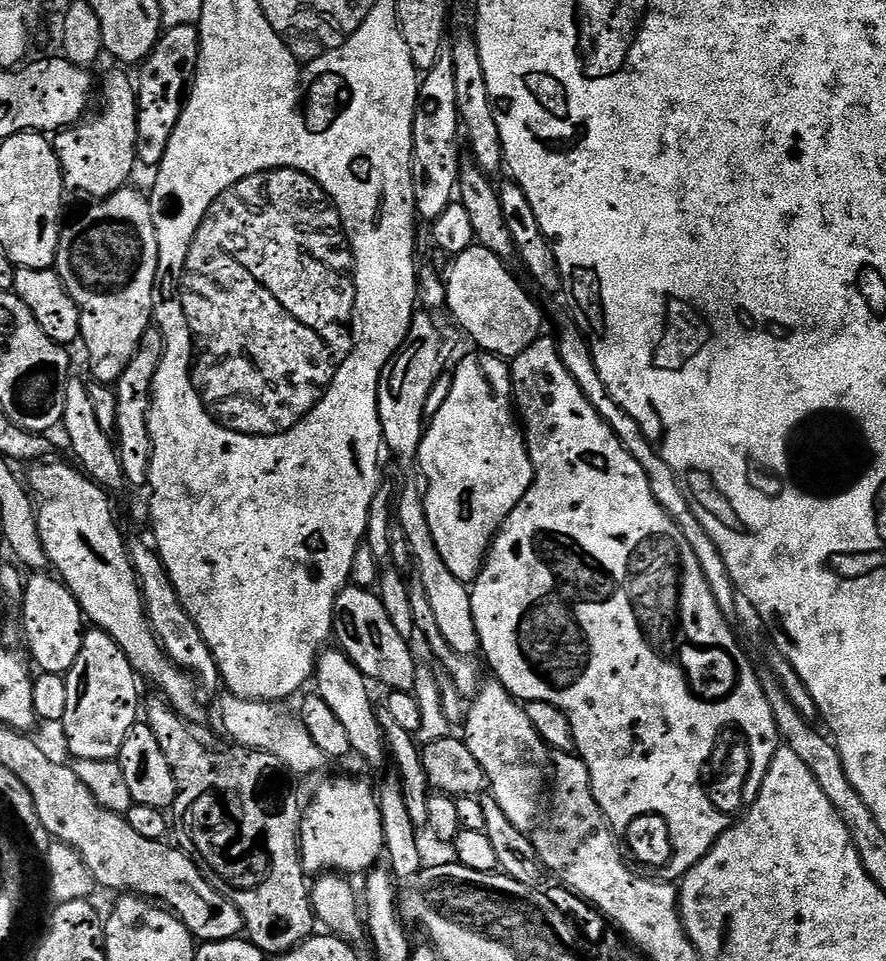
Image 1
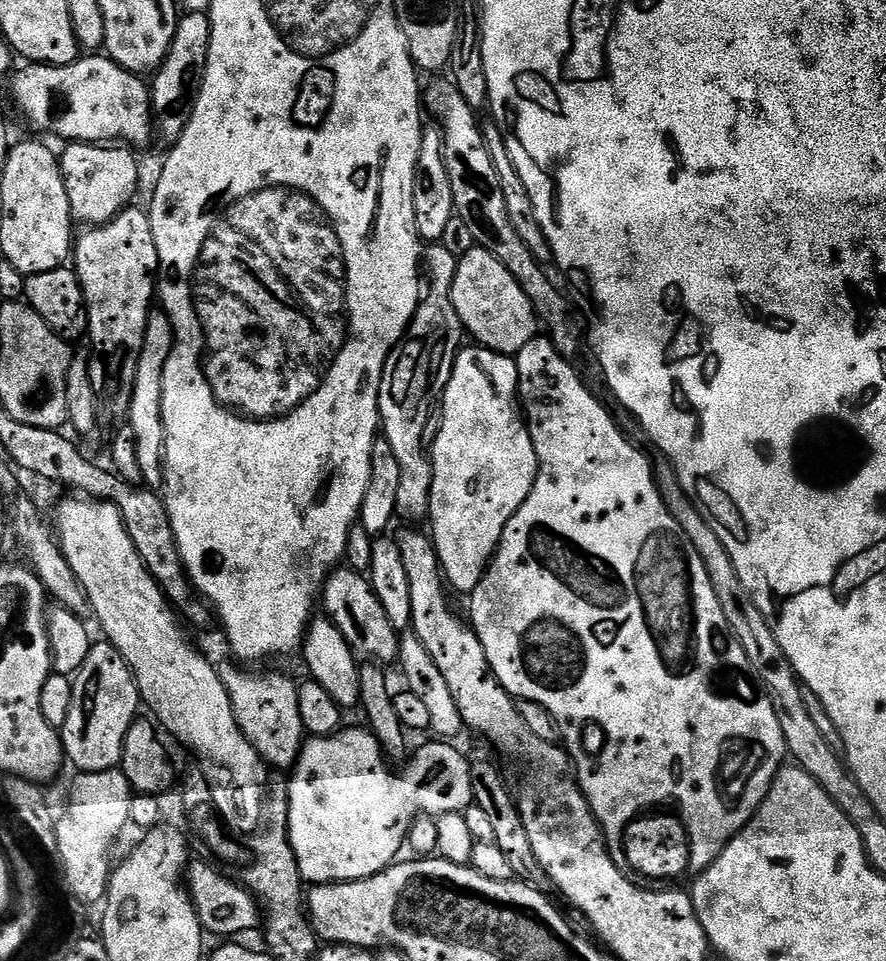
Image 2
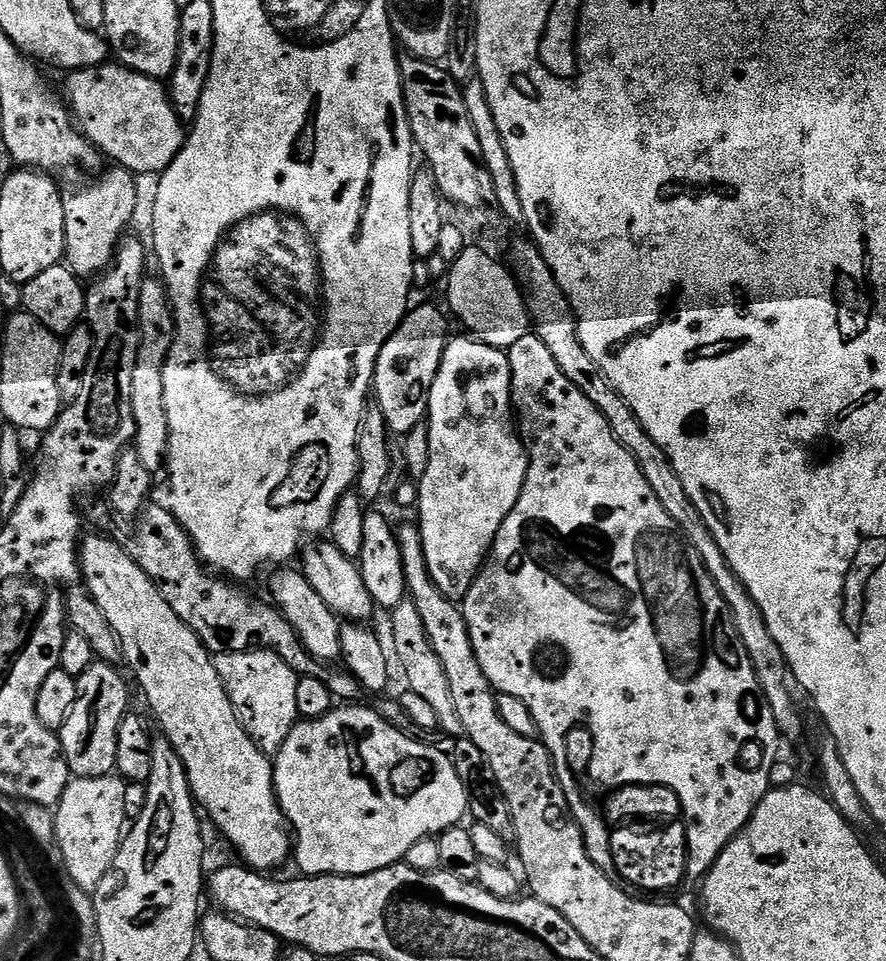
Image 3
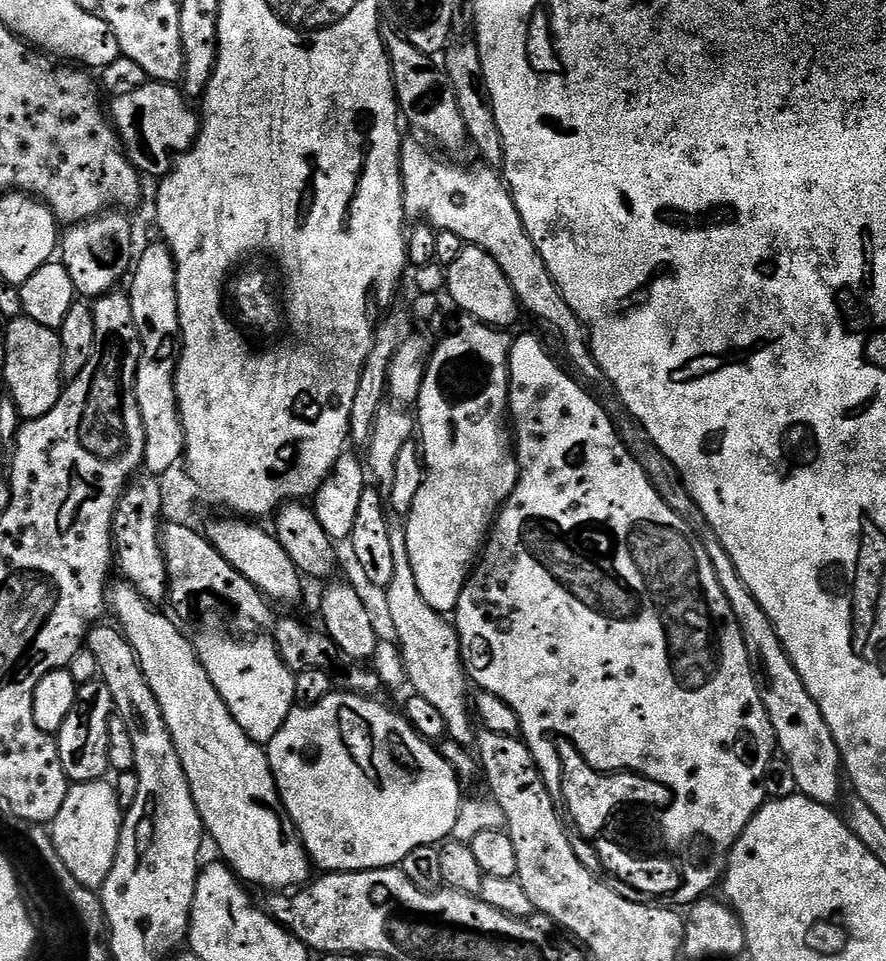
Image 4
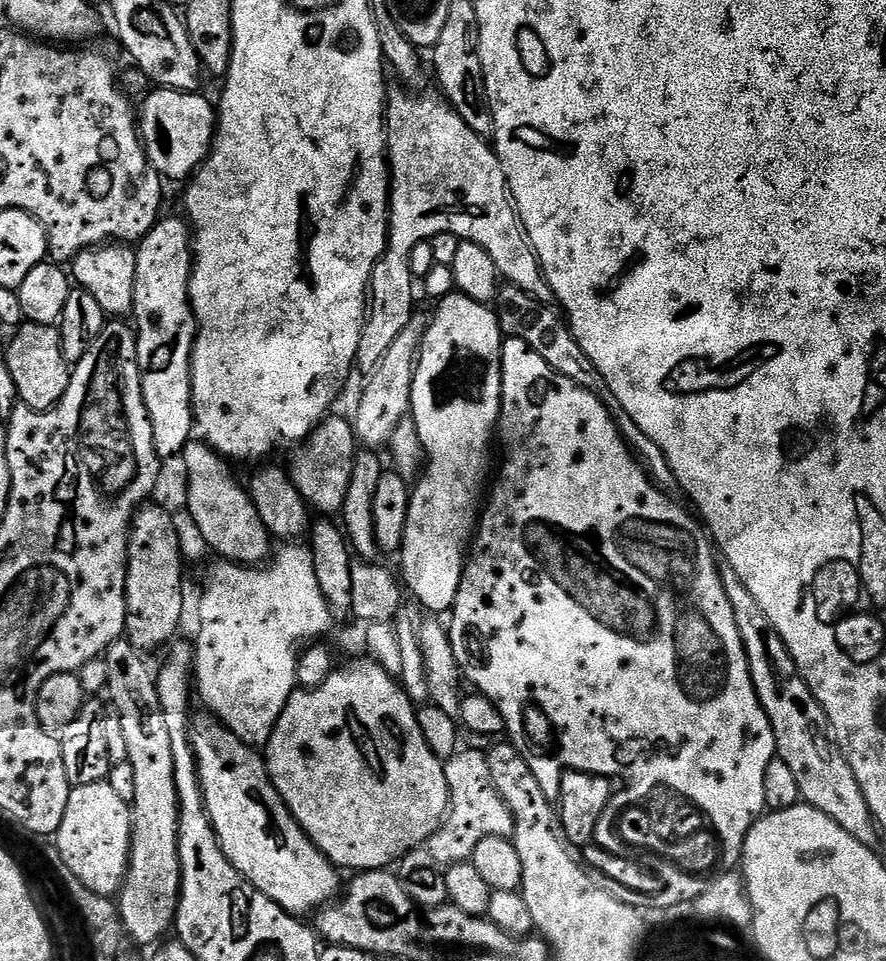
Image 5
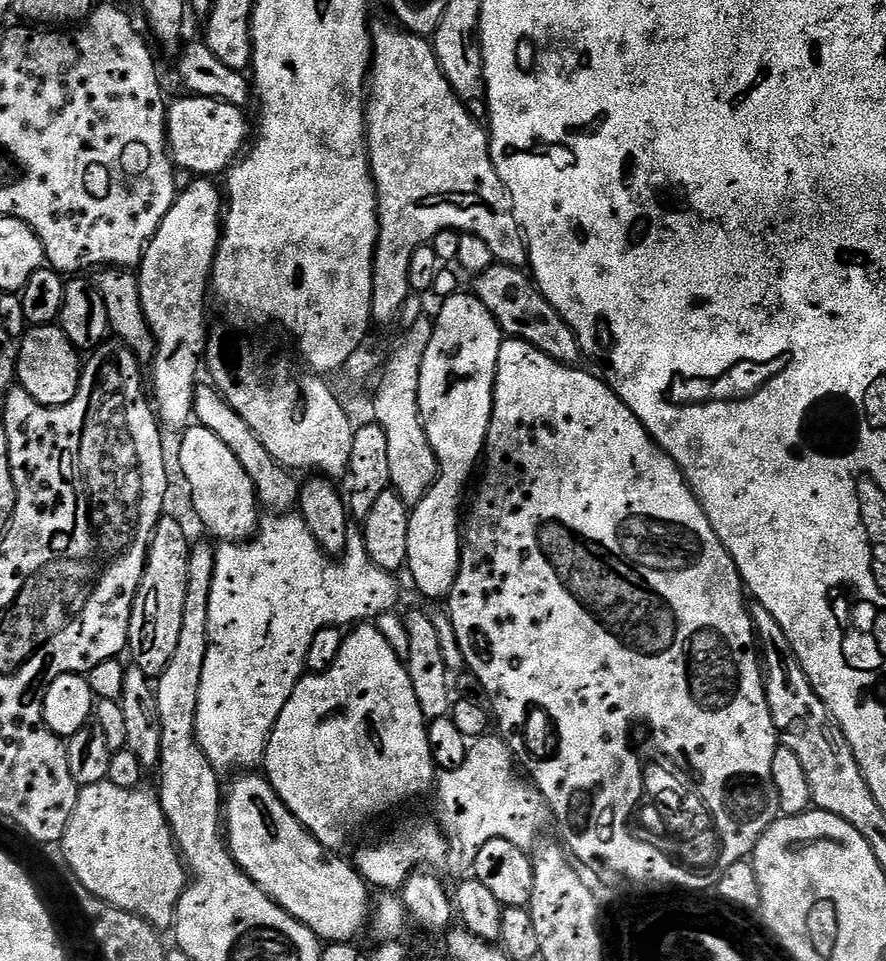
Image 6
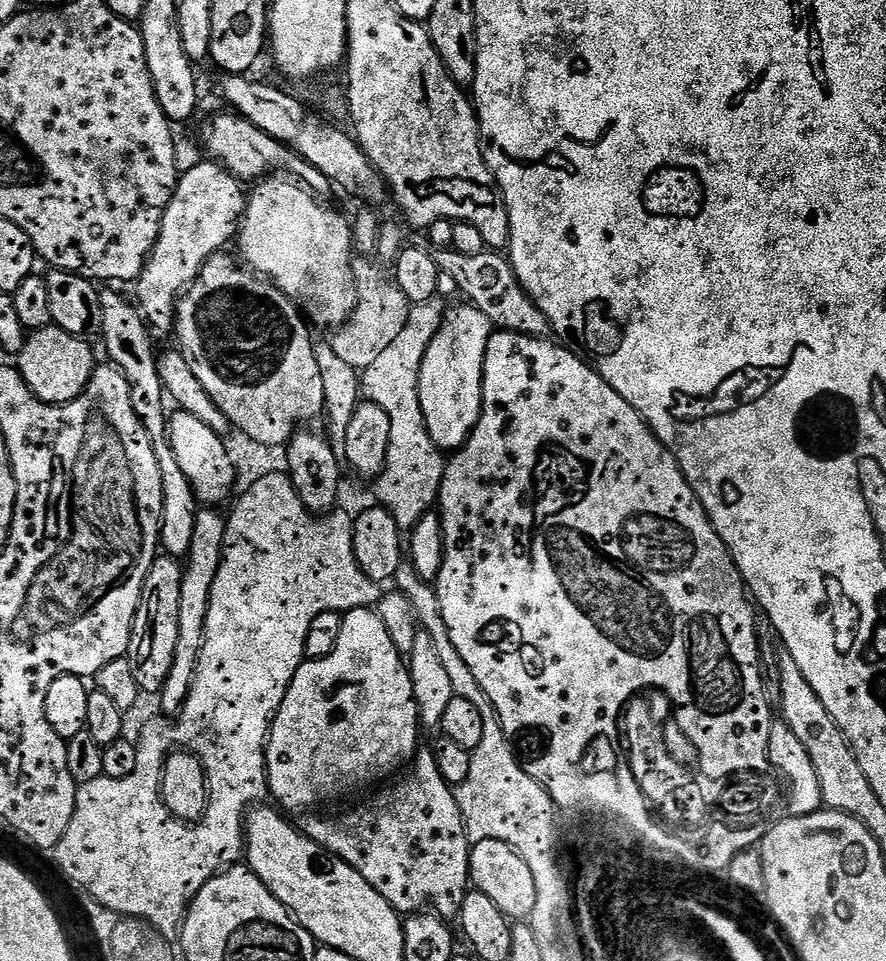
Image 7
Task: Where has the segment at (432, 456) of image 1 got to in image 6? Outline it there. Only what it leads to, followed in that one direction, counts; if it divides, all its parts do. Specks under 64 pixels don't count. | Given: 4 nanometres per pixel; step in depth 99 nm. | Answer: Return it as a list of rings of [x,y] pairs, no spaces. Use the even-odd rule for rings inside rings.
[[[461,290],[452,296],[445,296],[439,301],[440,313],[434,316],[434,327],[432,329],[432,337],[430,338],[430,346],[426,346],[426,354],[422,358],[422,374],[420,375],[420,385],[418,386],[418,402],[420,403],[420,417],[424,423],[424,429],[428,435],[430,446],[436,455],[436,463],[438,471],[436,481],[430,486],[430,490],[422,499],[411,509],[408,521],[410,522],[410,531],[407,534],[407,571],[410,574],[419,590],[419,592],[428,598],[445,599],[453,588],[458,574],[458,566],[460,565],[460,541],[462,539],[462,508],[460,512],[460,499],[464,496],[464,487],[468,484],[468,479],[472,476],[472,471],[477,471],[478,465],[481,463],[484,455],[484,443],[488,437],[488,427],[490,426],[490,418],[492,417],[492,391],[496,385],[496,367],[498,366],[498,350],[502,343],[502,333],[498,322],[494,315],[490,314],[490,310],[483,305],[482,301],[468,290]]]

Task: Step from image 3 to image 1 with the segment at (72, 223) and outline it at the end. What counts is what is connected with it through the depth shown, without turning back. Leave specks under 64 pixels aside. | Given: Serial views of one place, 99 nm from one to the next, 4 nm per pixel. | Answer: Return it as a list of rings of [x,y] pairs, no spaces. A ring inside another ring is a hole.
[[[108,72],[104,76],[104,109],[96,117],[85,119],[73,124],[54,136],[56,156],[60,160],[60,169],[64,175],[64,187],[69,193],[81,192],[84,196],[92,196],[93,201],[113,196],[117,190],[125,187],[132,176],[132,171],[138,168],[136,158],[136,143],[138,142],[138,95],[137,85],[124,72]]]

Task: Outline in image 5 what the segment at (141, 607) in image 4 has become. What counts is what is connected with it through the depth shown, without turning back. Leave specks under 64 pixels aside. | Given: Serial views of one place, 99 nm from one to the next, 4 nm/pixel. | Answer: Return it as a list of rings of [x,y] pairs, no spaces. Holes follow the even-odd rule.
[[[211,714],[193,715],[192,717],[192,745],[196,751],[196,761],[200,764],[200,784],[204,790],[204,804],[208,807],[208,817],[212,820],[212,828],[216,832],[216,838],[220,841],[220,849],[226,854],[226,858],[230,861],[237,870],[246,877],[246,879],[253,884],[259,892],[266,894],[266,898],[270,898],[276,905],[283,908],[285,912],[293,914],[304,914],[300,912],[312,912],[323,909],[325,906],[331,905],[333,901],[337,899],[340,888],[340,876],[335,864],[332,861],[327,860],[319,848],[317,848],[315,842],[308,837],[304,832],[304,828],[292,817],[292,811],[284,805],[284,799],[278,794],[278,790],[274,786],[274,782],[268,776],[268,765],[261,753],[257,751],[253,745],[245,742],[245,740],[239,740],[231,730],[224,727],[215,716]]]

